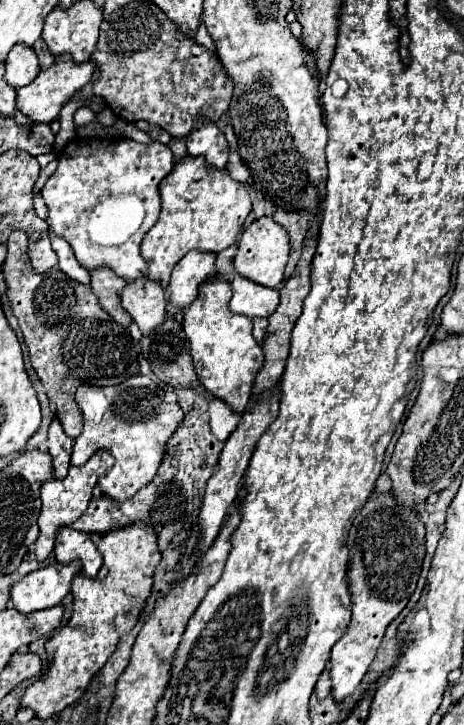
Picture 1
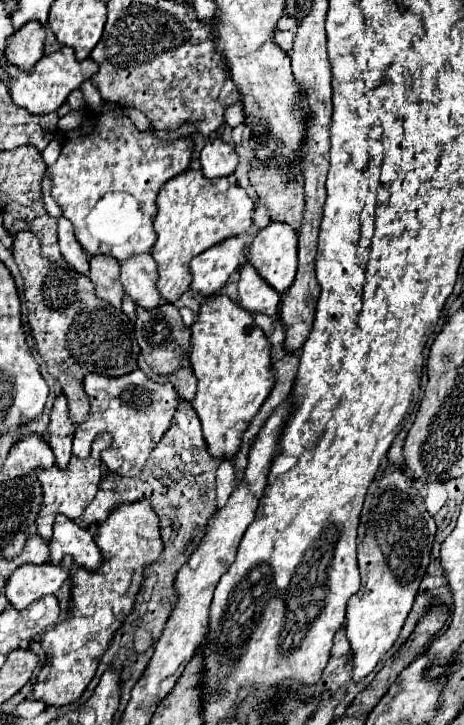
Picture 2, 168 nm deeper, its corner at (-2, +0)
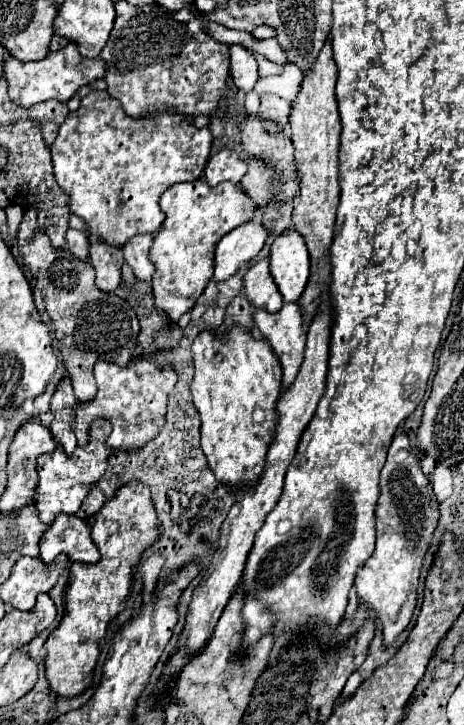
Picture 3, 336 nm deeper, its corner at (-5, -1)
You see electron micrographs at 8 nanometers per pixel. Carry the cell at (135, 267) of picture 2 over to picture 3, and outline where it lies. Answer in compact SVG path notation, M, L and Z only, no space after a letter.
M152 234L136 236L124 246L124 260L132 268L134 276L142 282L150 282L154 274L154 264L148 258L148 250L152 246Z

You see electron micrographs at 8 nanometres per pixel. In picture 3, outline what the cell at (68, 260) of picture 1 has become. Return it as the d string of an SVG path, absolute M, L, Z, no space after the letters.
M70 228L68 234L66 234L66 242L68 242L68 250L70 250L76 258L80 258L82 262L88 260L90 240L88 240L86 232L82 232L82 230L72 230L72 228Z

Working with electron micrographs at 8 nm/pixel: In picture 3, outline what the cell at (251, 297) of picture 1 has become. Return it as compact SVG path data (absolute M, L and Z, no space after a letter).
M268 260L256 262L246 274L244 274L244 292L250 304L256 308L262 308L266 312L278 312L284 304L282 294L278 292L270 270Z

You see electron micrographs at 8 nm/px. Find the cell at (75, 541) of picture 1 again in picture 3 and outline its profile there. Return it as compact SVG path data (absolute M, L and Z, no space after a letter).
M70 514L56 516L56 520L48 526L48 530L42 536L40 558L42 562L50 564L62 552L72 562L96 564L100 560L100 552L90 538L88 522Z

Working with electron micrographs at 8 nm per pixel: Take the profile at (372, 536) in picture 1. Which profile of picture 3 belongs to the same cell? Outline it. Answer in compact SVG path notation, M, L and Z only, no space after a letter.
M404 434L394 436L388 448L388 460L380 472L380 498L376 504L376 548L356 576L356 594L360 602L364 602L376 614L376 620L382 626L382 642L386 648L394 644L394 640L406 630L406 626L412 620L416 608L416 590L418 590L422 560L430 548L430 540L438 524L438 502L428 484L428 478L420 470L418 456L420 452L410 448L410 442Z

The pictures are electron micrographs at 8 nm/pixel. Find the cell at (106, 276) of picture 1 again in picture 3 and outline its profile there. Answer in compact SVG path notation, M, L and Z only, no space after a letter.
M92 242L90 262L96 270L96 286L108 294L116 292L122 284L120 280L120 268L124 264L122 248L114 248L104 242Z

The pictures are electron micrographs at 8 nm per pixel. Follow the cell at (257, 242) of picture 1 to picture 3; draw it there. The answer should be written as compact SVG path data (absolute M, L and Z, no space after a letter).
M296 230L282 232L272 242L268 260L270 260L270 274L284 300L296 302L310 274L310 260L304 238Z

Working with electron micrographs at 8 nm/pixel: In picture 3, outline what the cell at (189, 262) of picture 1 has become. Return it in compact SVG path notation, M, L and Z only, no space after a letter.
M250 220L228 232L218 244L214 254L214 282L234 276L240 268L254 260L266 242L268 232L258 220Z

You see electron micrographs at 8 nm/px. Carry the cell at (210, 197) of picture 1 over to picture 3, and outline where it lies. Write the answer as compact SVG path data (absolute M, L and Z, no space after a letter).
M198 178L194 182L170 186L160 198L160 208L166 214L166 220L150 248L150 260L156 266L152 292L154 304L178 322L178 318L196 304L198 296L212 278L208 266L212 266L218 240L230 230L252 220L258 206L248 194L236 190L232 182L222 182L216 188L210 188L202 178Z

